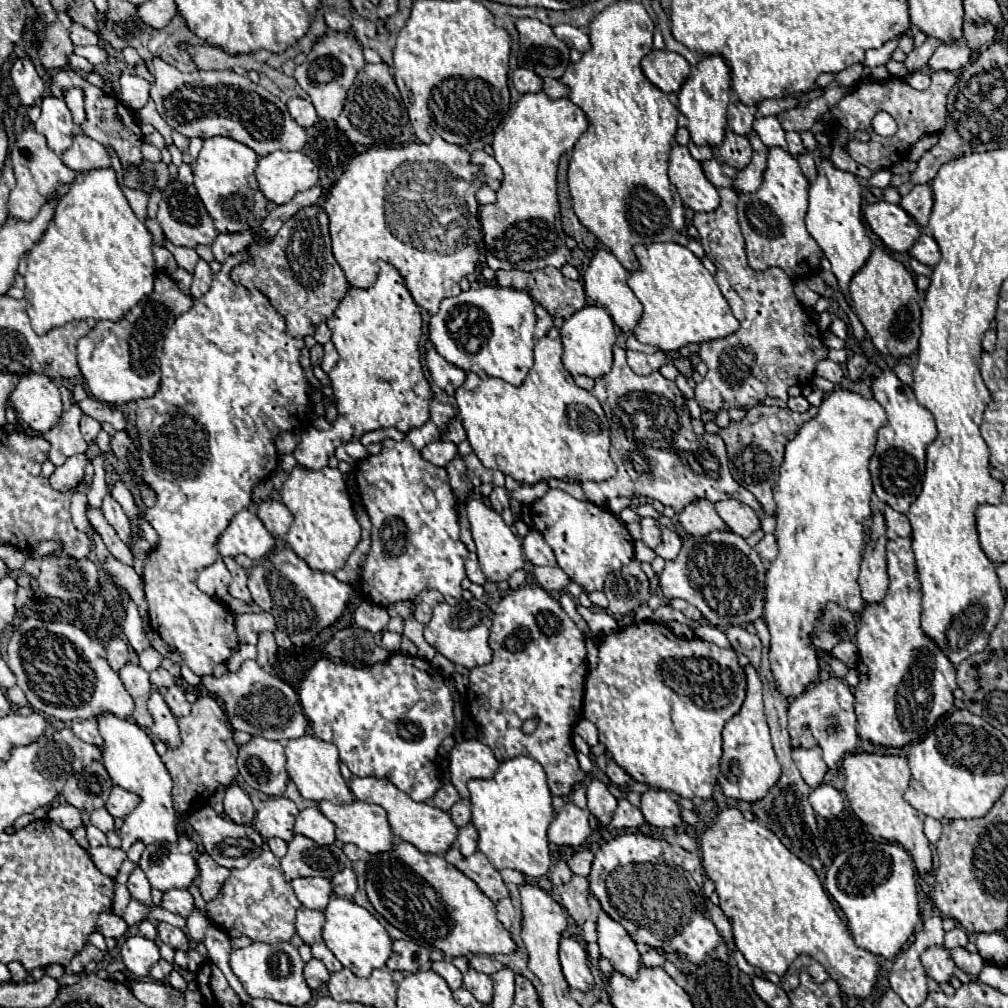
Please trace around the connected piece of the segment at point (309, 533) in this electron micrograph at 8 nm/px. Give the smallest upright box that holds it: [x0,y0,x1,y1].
[280,467,360,573]

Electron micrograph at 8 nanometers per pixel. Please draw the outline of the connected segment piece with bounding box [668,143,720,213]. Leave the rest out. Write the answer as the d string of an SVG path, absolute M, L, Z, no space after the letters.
M678 143L672 145L670 151L670 169L668 177L678 189L682 201L692 211L714 211L720 205L718 189L706 179L702 173L700 161L696 161L688 147L682 147Z

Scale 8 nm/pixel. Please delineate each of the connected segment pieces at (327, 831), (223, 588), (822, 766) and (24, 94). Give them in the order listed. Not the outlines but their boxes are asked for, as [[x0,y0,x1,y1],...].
[[294,807,334,845],[196,559,230,601],[792,747,828,789],[10,59,44,107]]

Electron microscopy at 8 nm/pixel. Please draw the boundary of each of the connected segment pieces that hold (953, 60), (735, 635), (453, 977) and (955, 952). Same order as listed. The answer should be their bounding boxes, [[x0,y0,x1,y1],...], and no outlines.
[[928,37,976,73],[724,625,762,667],[432,961,462,989],[952,947,986,977]]

